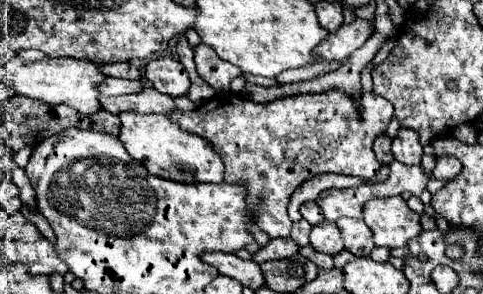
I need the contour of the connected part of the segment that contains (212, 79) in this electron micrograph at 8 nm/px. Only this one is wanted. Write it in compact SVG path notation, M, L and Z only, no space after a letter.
M200 43L194 49L194 61L196 61L196 71L198 75L212 85L218 93L222 91L230 91L230 81L234 77L244 77L242 71L238 71L238 67L226 63L224 59L218 59L218 55L204 43Z

